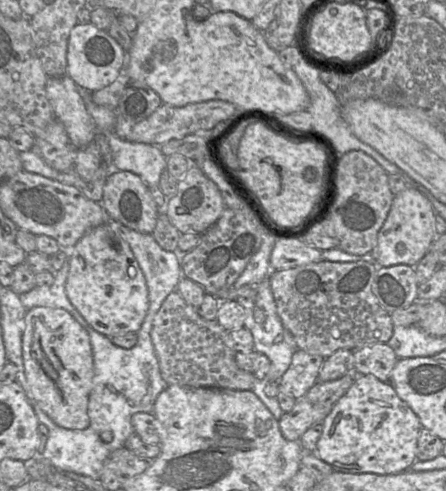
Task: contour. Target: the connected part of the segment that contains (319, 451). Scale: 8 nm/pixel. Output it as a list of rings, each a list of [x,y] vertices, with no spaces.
[[[358,375],[347,392],[332,406],[330,413],[322,422],[323,431],[318,440],[314,454],[322,461],[333,467],[334,471],[346,472],[350,474],[377,474],[388,475],[405,472],[417,461],[417,443],[421,429],[423,428],[419,418],[413,410],[397,395],[393,386],[389,382],[382,382],[373,375]]]

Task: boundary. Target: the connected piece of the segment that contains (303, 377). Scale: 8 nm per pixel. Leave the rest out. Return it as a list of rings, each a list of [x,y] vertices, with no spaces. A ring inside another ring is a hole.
[[[297,349],[289,368],[278,381],[280,393],[295,399],[305,397],[318,382],[319,371],[324,360],[319,355]]]

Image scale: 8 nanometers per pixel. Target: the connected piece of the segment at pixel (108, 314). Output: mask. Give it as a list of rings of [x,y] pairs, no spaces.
[[[109,221],[103,225],[97,226],[87,232],[72,249],[62,249],[66,253],[66,259],[69,262],[69,273],[65,283],[65,291],[67,297],[71,304],[78,310],[78,312],[83,316],[87,323],[97,332],[107,336],[112,337],[115,335],[122,335],[129,332],[137,333],[141,328],[145,316],[149,308],[149,292],[147,288],[147,283],[145,276],[129,246],[129,244],[123,239],[118,228],[117,223]]]

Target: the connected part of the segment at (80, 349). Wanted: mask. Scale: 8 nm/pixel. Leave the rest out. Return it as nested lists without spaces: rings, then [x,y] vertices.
[[[31,308],[25,315],[22,356],[25,379],[38,407],[59,427],[88,428],[87,406],[93,388],[94,361],[87,331],[64,309]]]

